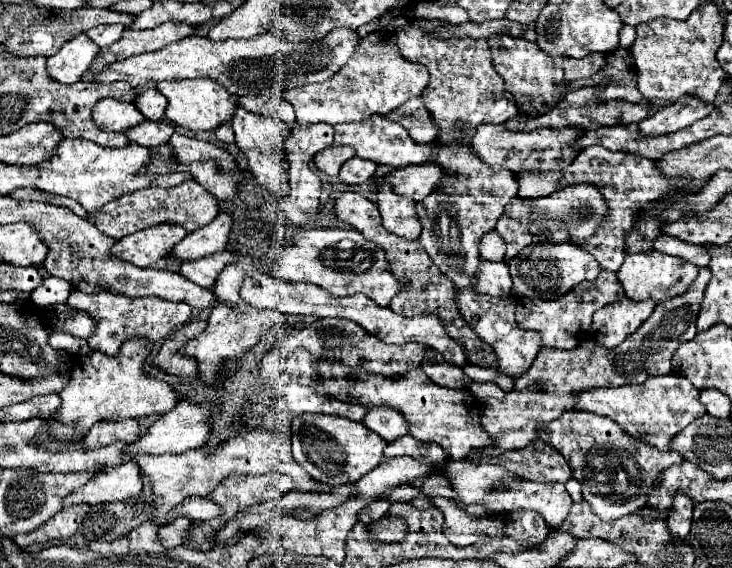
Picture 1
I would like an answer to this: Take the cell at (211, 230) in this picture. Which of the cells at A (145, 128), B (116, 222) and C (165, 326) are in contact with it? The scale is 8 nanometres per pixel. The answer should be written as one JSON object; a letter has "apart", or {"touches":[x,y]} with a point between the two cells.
{"A":"apart","B":{"touches":[205,224]},"C":"apart"}

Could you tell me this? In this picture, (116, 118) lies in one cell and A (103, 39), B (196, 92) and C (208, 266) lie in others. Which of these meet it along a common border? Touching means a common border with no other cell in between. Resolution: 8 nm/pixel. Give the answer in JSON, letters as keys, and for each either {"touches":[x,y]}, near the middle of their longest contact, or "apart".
{"A":"apart","B":"apart","C":"apart"}

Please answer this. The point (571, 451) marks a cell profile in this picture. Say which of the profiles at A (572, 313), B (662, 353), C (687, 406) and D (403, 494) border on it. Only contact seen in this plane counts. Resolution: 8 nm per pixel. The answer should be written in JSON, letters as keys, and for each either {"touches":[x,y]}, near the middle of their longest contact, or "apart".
{"A":"apart","B":{"touches":[552,420]},"C":{"touches":[622,429]},"D":"apart"}

